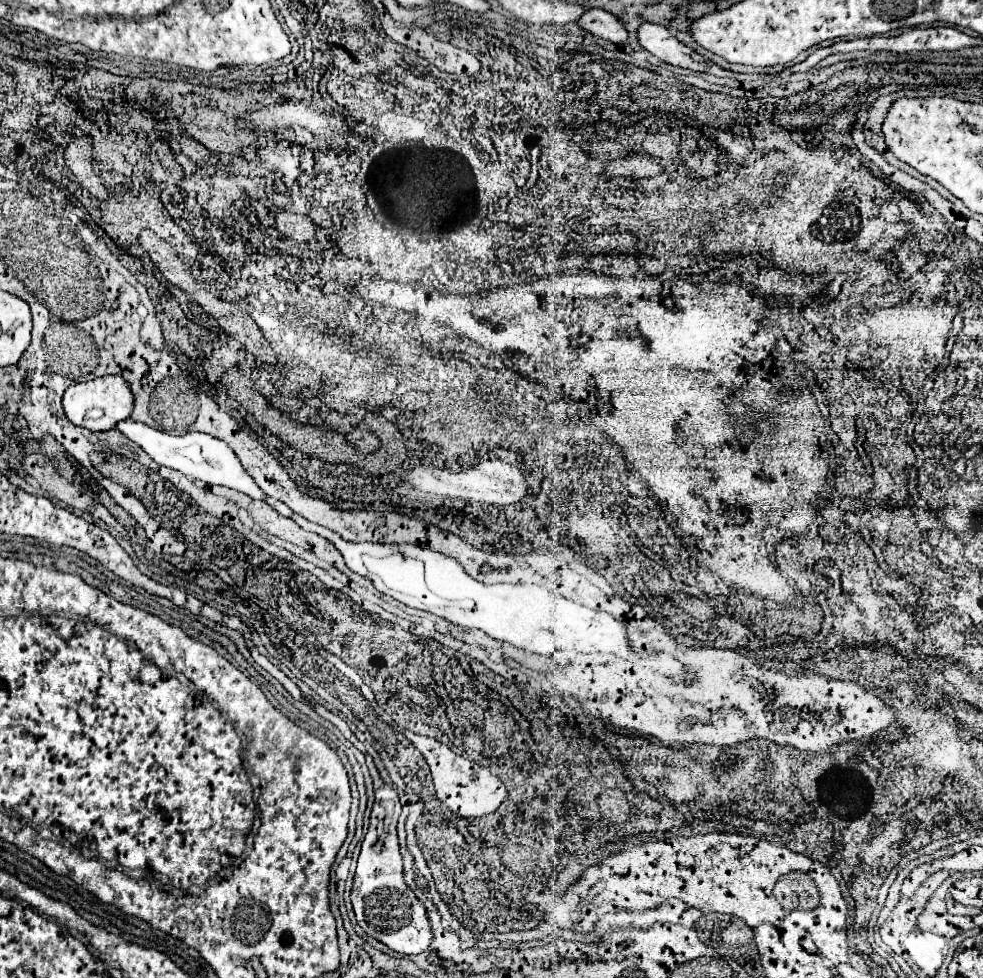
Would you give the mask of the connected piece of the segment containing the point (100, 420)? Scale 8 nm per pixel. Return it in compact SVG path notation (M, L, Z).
M103 375L87 383L75 383L63 395L63 409L67 419L73 425L85 427L89 431L113 429L119 421L125 421L131 417L133 405L135 405L135 397L129 389L129 383L119 375Z

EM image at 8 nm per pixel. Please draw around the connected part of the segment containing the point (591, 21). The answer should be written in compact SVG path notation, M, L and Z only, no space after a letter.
M589 9L589 11L585 11L581 15L581 19L579 19L579 25L585 31L589 31L589 33L593 33L597 37L603 37L603 39L607 39L611 43L617 43L617 45L623 45L627 41L627 37L629 37L629 33L625 31L623 21L617 15L605 11L605 9Z

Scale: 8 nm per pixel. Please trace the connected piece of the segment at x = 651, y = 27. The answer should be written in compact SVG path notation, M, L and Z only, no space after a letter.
M643 23L639 27L637 35L639 35L639 43L641 43L643 49L647 49L649 53L653 53L655 57L659 57L661 61L665 61L669 65L677 65L677 67L693 70L695 63L705 63L703 55L695 53L695 49L691 49L689 45L681 43L663 25Z

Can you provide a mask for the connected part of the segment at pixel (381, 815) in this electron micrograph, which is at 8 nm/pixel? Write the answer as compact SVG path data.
M371 755L365 757L375 785L375 803L369 819L369 831L363 839L353 877L351 905L355 911L355 919L369 937L375 937L401 955L423 953L433 941L433 929L427 917L427 907L415 897L411 887L403 879L403 859L397 841L397 819L401 813L401 803L395 789L383 783L383 779L379 777Z

